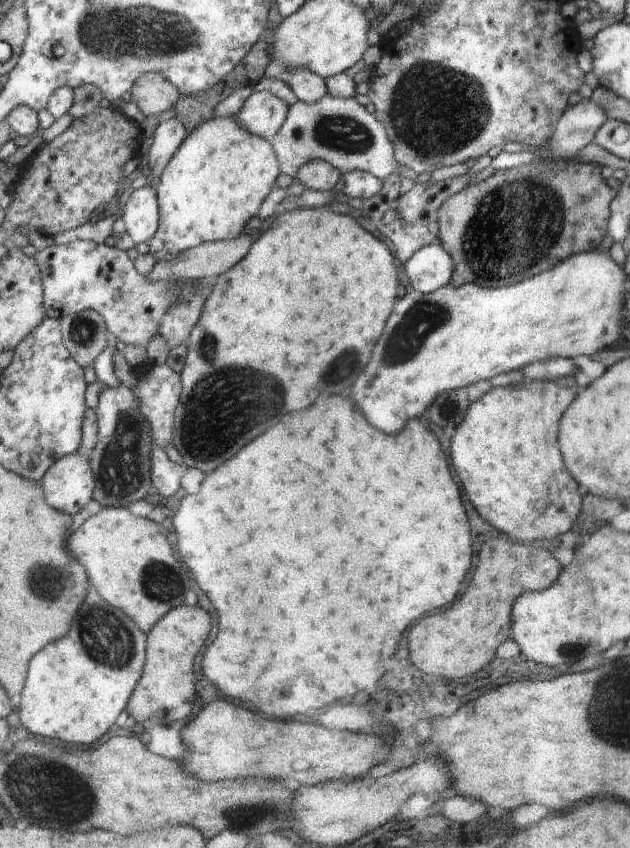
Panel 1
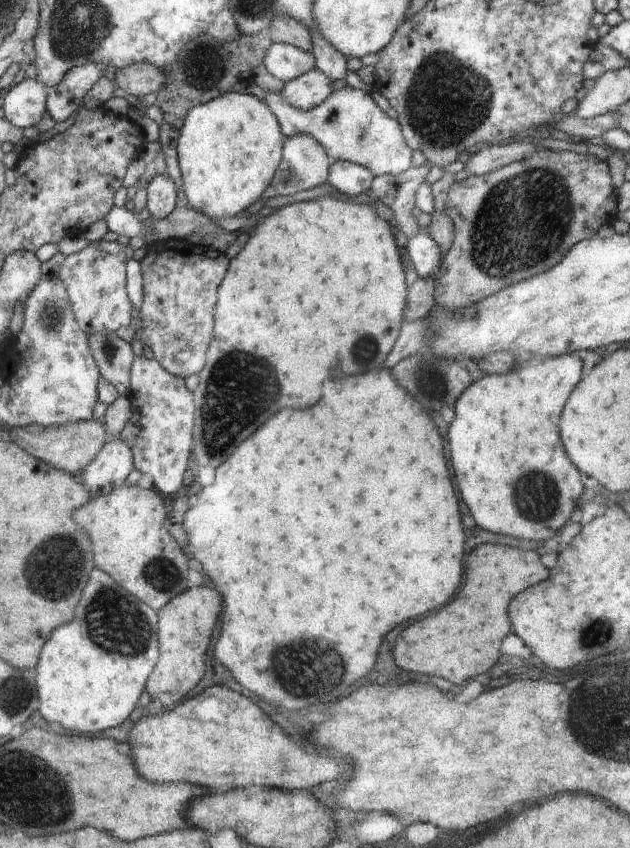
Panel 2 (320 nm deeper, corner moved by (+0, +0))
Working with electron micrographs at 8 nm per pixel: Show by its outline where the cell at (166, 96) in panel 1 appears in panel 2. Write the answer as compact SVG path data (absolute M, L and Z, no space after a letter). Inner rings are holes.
M140 62L126 66L117 70L114 76L115 86L128 93L130 84L130 94L134 96L146 96L152 92L159 92L163 89L164 74L151 63Z

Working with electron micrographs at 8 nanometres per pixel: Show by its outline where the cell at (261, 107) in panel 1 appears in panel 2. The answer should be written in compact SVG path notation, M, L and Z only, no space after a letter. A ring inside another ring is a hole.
M314 68L303 76L286 82L279 95L290 106L308 111L322 104L330 92L332 92L330 78Z

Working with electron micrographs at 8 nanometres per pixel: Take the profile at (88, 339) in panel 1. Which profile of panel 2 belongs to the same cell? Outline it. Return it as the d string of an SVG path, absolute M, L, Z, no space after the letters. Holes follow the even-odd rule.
M105 329L87 333L87 339L92 358L95 358L96 366L100 368L101 378L116 387L119 395L128 395L130 366L135 356L131 344Z

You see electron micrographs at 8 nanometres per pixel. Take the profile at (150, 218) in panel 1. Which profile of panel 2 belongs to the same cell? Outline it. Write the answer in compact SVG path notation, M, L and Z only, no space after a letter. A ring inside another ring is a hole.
M158 174L145 186L148 192L148 202L146 202L145 216L160 220L168 217L178 206L177 188L170 176Z

